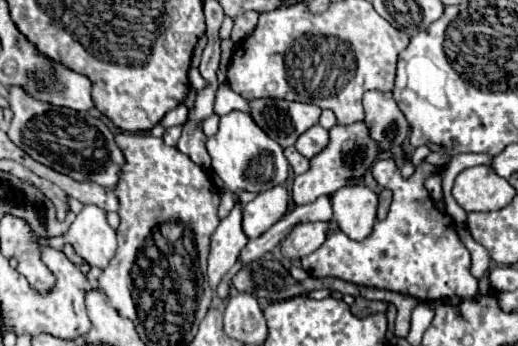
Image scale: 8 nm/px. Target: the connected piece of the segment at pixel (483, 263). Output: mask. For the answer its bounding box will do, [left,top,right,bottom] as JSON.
[457,225,490,279]

